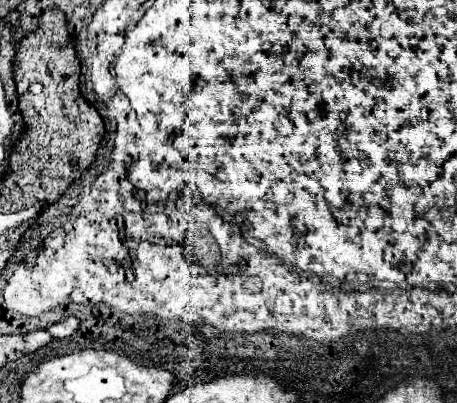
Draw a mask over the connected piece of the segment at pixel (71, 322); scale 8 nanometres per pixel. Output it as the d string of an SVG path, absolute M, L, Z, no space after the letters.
M67 317L55 325L61 325L61 337L69 337L71 333L75 333L79 329L79 319L77 317Z

